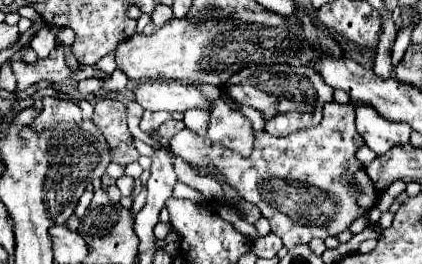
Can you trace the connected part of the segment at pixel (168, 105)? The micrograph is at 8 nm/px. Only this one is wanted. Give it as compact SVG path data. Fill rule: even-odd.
M146 81L134 89L134 99L148 111L188 111L200 107L210 111L212 103L192 85L180 81Z

